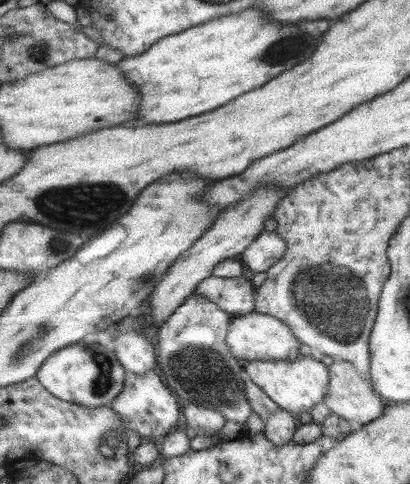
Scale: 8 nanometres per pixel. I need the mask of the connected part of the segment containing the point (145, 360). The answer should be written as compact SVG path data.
M136 331L121 333L117 339L113 339L112 346L120 353L128 372L144 374L158 367L156 345Z

